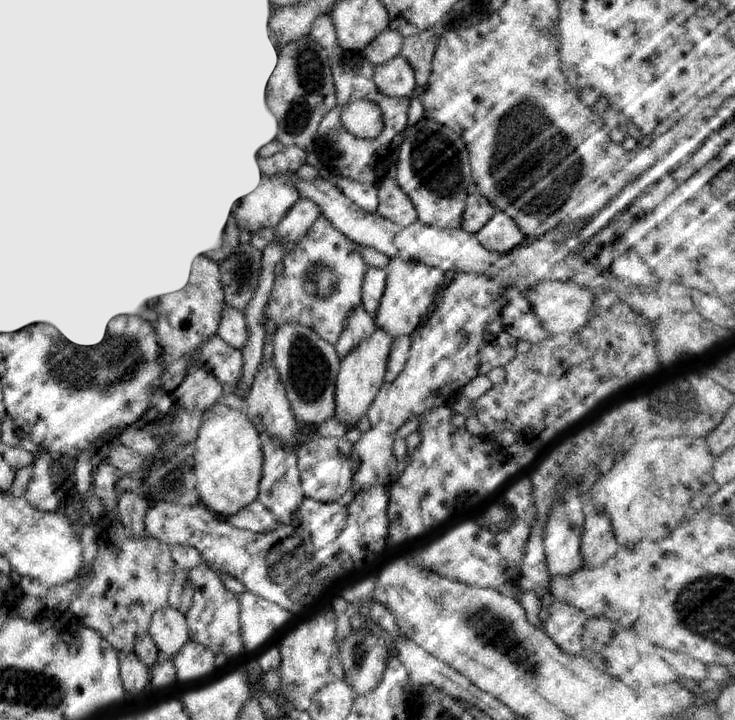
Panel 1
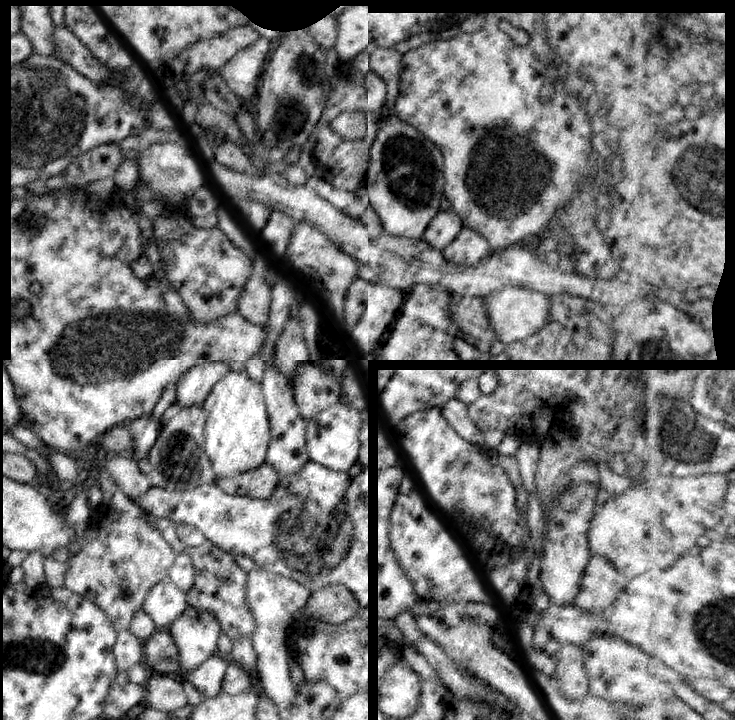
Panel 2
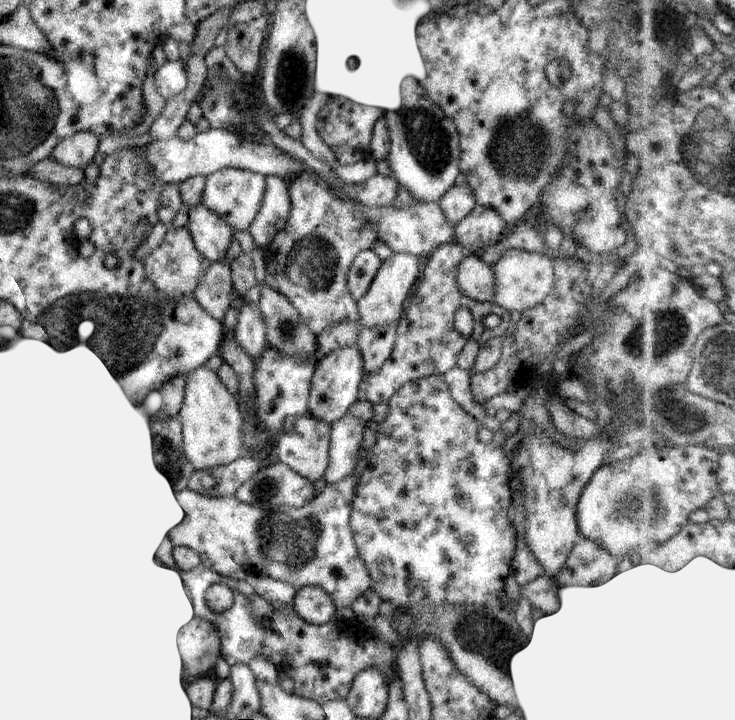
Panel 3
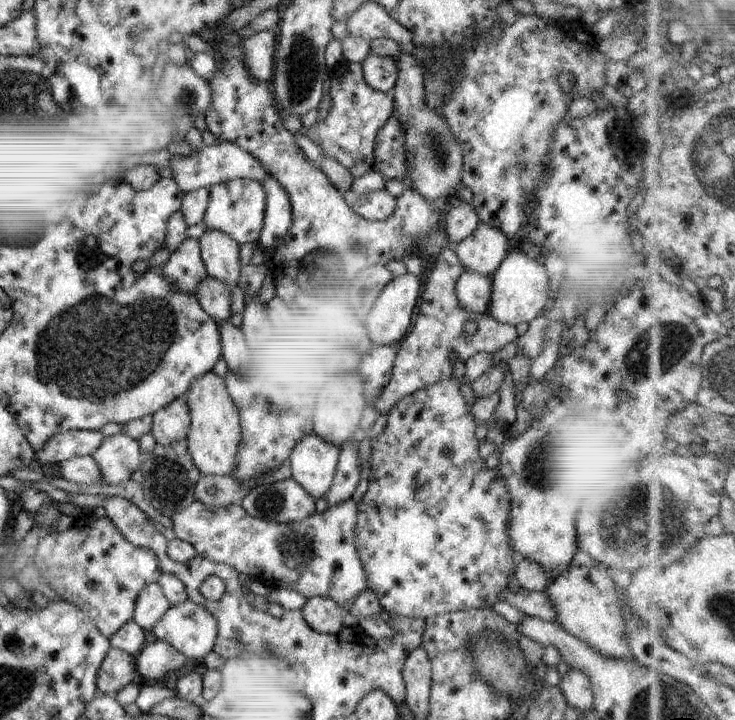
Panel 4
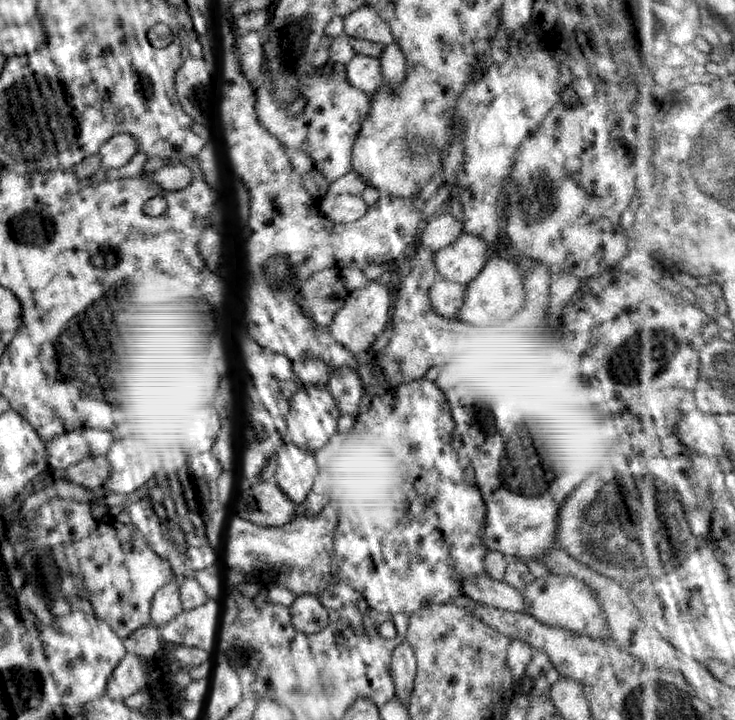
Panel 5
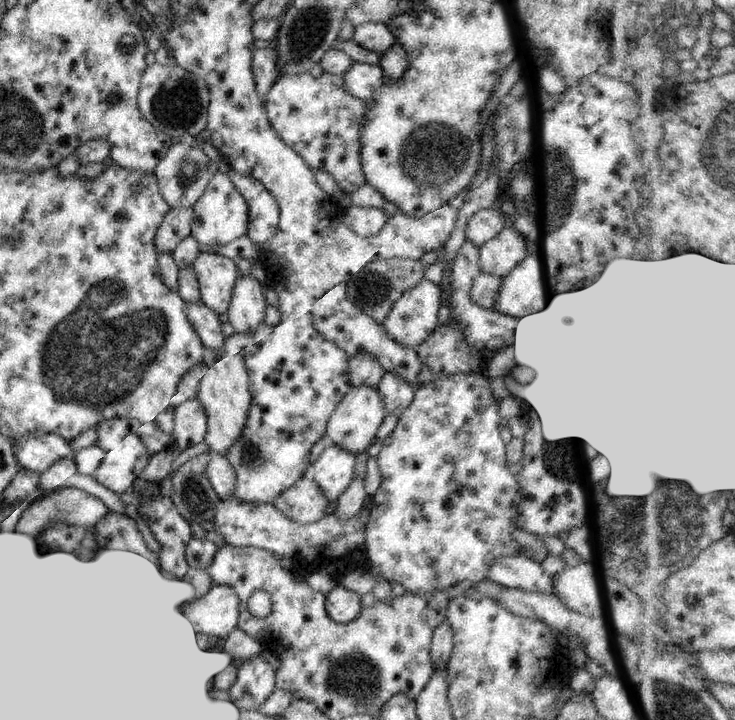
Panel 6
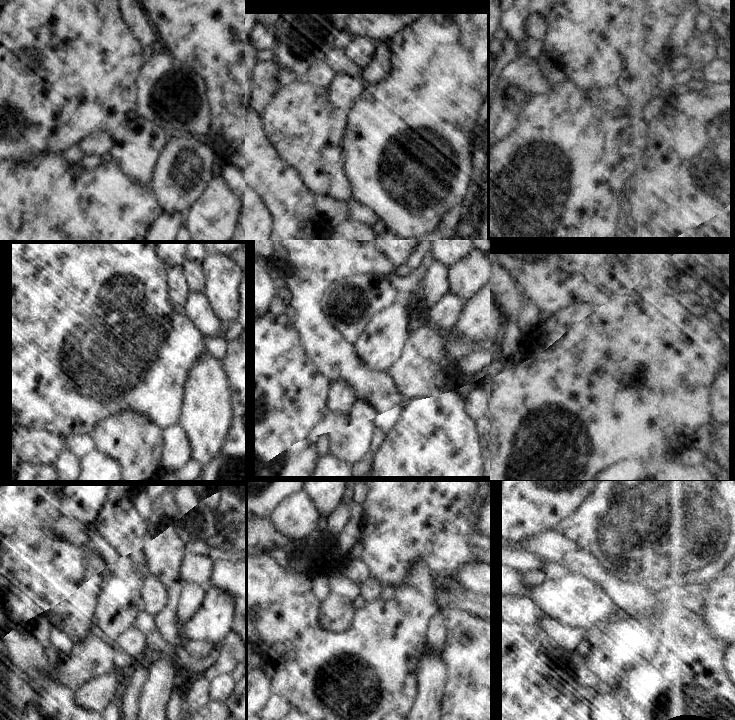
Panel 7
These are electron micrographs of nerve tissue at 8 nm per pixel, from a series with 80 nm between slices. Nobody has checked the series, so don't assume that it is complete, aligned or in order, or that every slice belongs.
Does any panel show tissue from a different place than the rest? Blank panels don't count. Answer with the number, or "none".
none

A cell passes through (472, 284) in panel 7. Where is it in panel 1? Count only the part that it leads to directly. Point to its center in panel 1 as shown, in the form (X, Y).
(501, 233)

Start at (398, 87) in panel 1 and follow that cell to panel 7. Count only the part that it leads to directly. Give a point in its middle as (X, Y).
(343, 92)

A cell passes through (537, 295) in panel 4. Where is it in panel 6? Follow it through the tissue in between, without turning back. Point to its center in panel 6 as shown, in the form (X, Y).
(525, 291)

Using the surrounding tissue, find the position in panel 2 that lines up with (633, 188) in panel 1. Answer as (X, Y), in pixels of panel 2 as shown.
(605, 187)

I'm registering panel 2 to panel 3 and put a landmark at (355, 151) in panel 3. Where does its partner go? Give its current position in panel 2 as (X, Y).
(356, 179)

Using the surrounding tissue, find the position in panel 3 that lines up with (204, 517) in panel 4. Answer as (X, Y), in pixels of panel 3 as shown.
(197, 506)

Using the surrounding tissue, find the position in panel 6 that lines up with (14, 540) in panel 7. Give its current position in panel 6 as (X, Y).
(42, 517)

